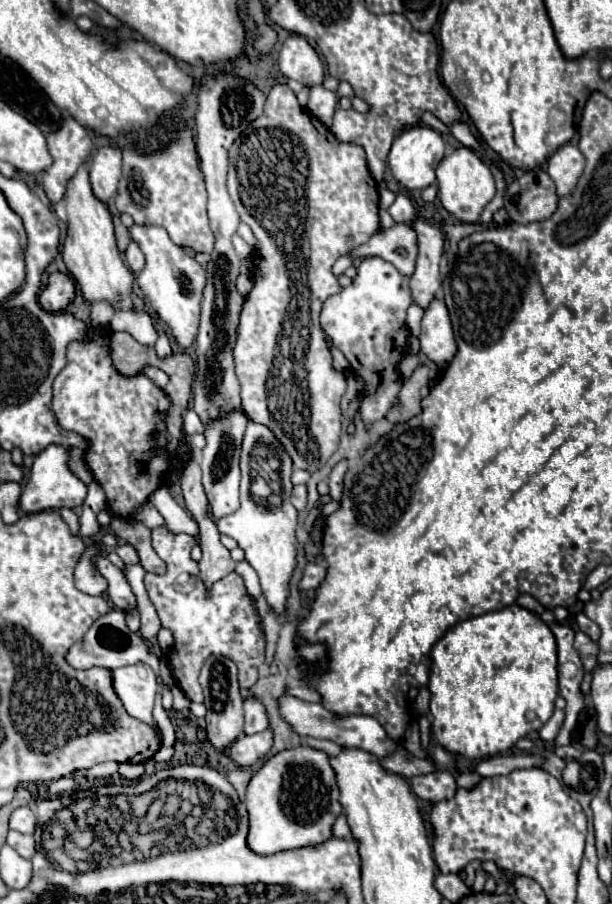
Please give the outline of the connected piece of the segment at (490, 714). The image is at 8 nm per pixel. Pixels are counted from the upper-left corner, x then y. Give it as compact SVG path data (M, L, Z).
M517 604L455 624L433 646L431 660L431 728L437 742L453 754L469 760L505 754L519 738L537 732L555 710L555 698L559 696L555 636L541 618Z

